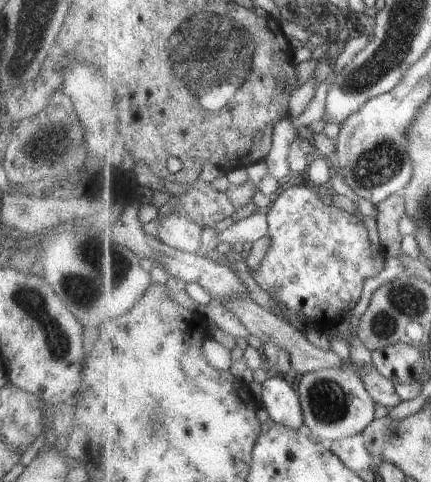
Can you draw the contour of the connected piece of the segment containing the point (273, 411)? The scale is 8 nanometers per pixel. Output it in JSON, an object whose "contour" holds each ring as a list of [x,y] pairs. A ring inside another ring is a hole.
{"contour":[[[269,375],[263,383],[262,404],[274,420],[292,429],[306,427],[305,413],[292,378]]]}

